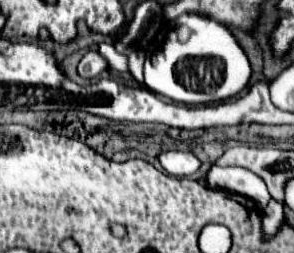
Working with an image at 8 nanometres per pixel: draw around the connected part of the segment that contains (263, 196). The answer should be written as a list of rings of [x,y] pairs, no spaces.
[[[213,164],[207,174],[207,186],[211,190],[219,188],[219,190],[227,190],[227,192],[251,198],[257,204],[257,208],[261,208],[261,210],[271,200],[265,182],[257,174],[249,172],[247,168],[237,168],[237,166],[225,168],[225,166]]]

